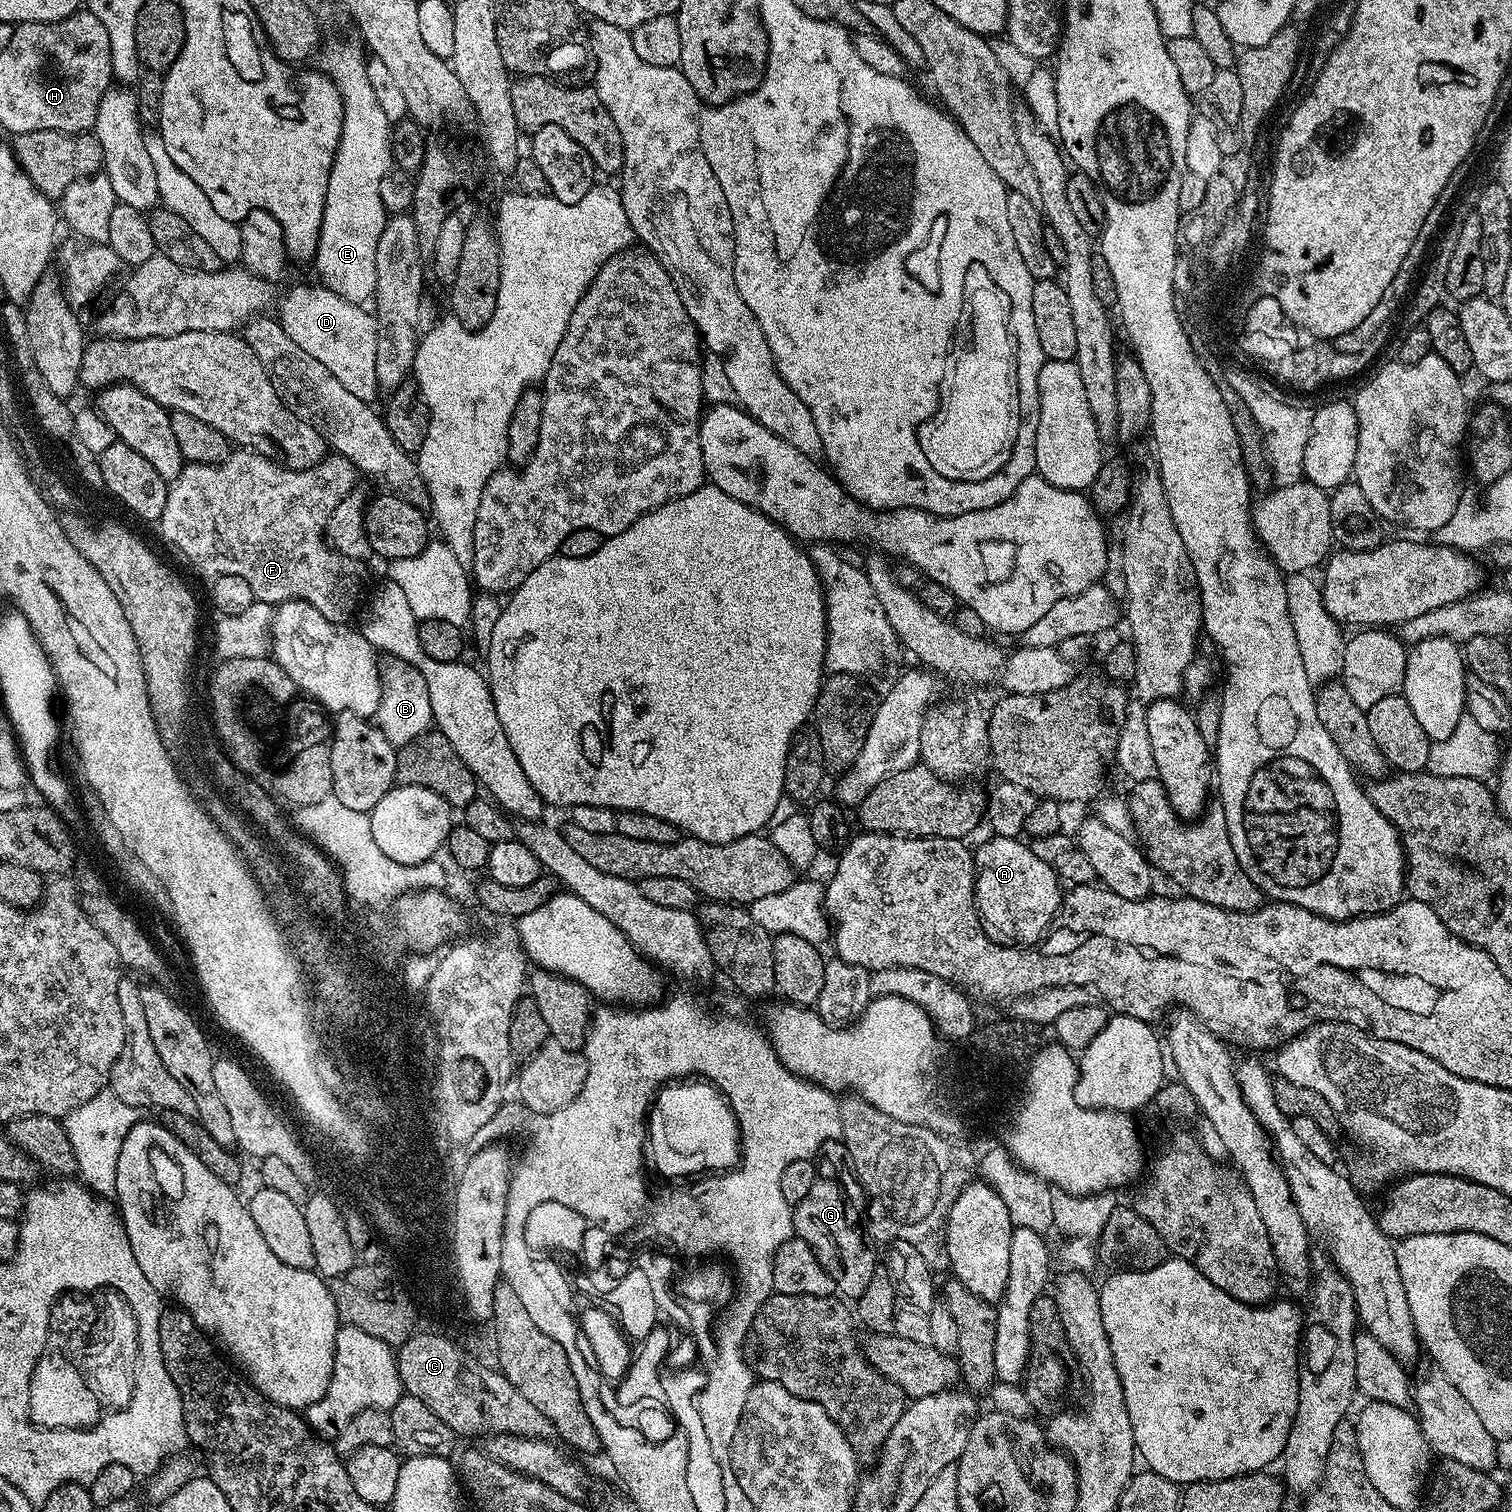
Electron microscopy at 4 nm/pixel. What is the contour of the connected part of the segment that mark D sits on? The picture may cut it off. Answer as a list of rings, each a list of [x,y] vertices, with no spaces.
[[[321,284],[294,287],[282,302],[278,319],[286,334],[306,354],[313,355],[326,366],[350,394],[371,403],[379,386],[376,376],[377,326],[375,315],[363,305],[348,299]]]

